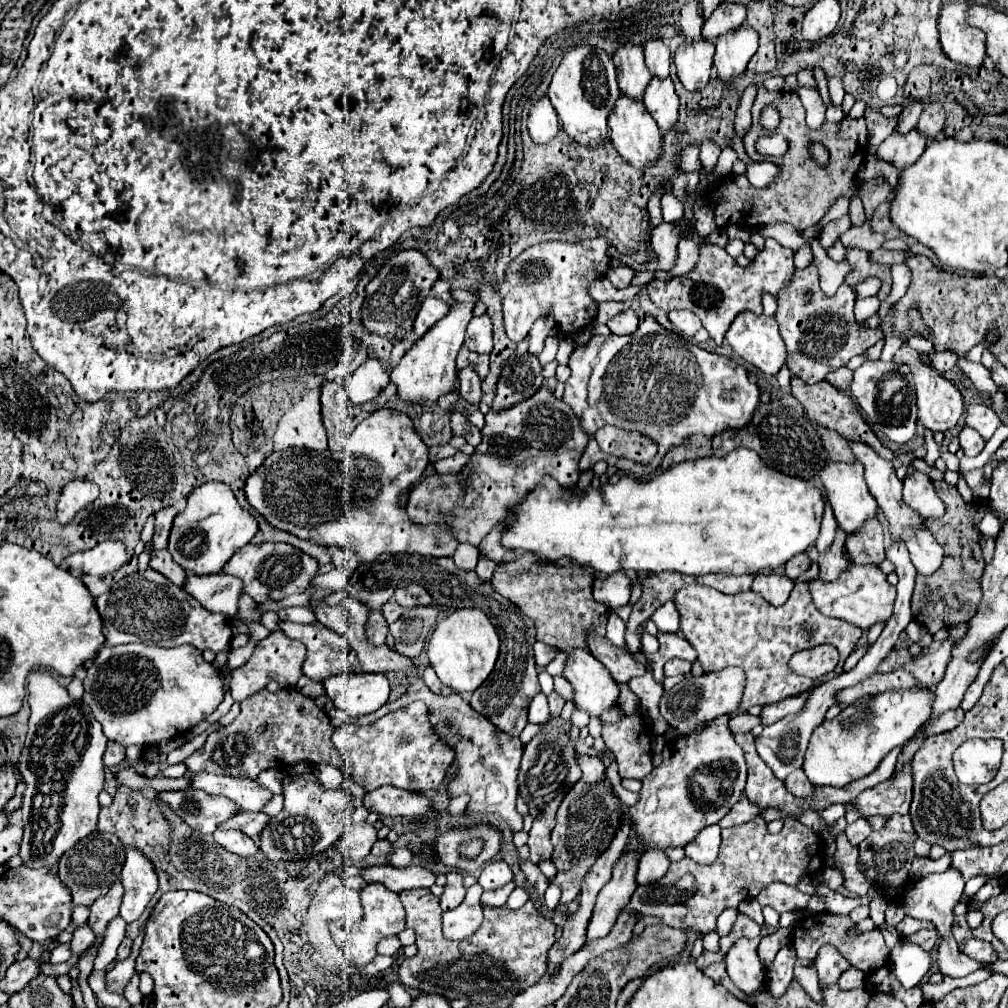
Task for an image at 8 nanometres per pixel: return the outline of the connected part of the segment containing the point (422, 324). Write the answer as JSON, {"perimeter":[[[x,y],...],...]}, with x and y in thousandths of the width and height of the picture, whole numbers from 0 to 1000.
{"perimeter":[[[423,295],[423,299],[419,301],[417,309],[415,309],[415,314],[411,318],[411,324],[409,328],[419,334],[433,318],[437,318],[437,314],[440,314],[444,311],[444,303],[433,295]]]}

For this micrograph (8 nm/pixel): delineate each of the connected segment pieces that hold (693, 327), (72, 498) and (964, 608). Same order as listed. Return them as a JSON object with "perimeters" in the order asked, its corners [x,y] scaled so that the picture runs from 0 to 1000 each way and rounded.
{"perimeters":[[[[665,309],[663,314],[683,334],[688,334],[692,330],[692,326],[696,324],[694,316],[690,313],[687,313],[685,309]]],[[[75,475],[71,479],[65,479],[62,483],[62,491],[56,499],[58,509],[56,515],[65,521],[71,517],[71,513],[89,497],[93,497],[97,493],[97,481],[93,477],[87,475]]],[[[927,477],[929,491],[937,497],[938,507],[933,515],[918,517],[918,522],[927,529],[929,537],[937,543],[937,559],[923,572],[909,572],[909,582],[905,590],[905,610],[911,618],[915,618],[923,628],[933,624],[940,624],[948,618],[962,616],[972,598],[972,572],[976,566],[976,555],[970,541],[970,527],[966,525],[966,517],[976,513],[980,501],[958,501],[952,493],[950,485],[940,481],[938,477]]]]}

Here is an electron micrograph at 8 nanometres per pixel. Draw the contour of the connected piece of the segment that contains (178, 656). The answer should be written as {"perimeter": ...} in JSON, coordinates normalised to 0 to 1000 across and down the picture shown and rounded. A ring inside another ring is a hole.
{"perimeter":[[[103,640],[97,646],[93,660],[87,664],[83,674],[83,695],[91,703],[93,711],[99,715],[103,729],[121,741],[139,739],[147,741],[163,733],[173,733],[187,727],[198,715],[202,715],[222,693],[220,674],[216,664],[202,656],[200,646],[190,640],[181,640],[173,644],[159,644],[147,640]]]}

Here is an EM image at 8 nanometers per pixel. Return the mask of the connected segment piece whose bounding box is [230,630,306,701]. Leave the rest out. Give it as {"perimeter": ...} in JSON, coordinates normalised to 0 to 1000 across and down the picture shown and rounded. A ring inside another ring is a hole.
{"perimeter":[[[278,625],[270,627],[263,634],[254,638],[250,652],[236,664],[228,666],[228,688],[232,695],[242,695],[244,691],[252,689],[256,684],[262,684],[268,676],[276,676],[278,682],[292,682],[294,676],[300,672],[300,656],[304,650],[304,642],[298,636],[290,636]]]}

